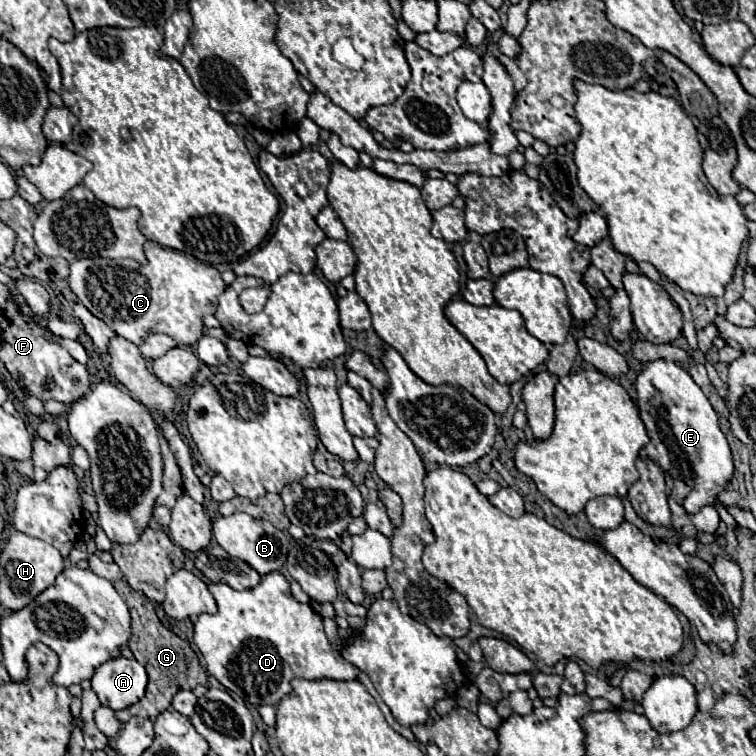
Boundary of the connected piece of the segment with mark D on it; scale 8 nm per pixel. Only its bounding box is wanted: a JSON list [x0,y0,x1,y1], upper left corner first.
[194,572,358,706]

